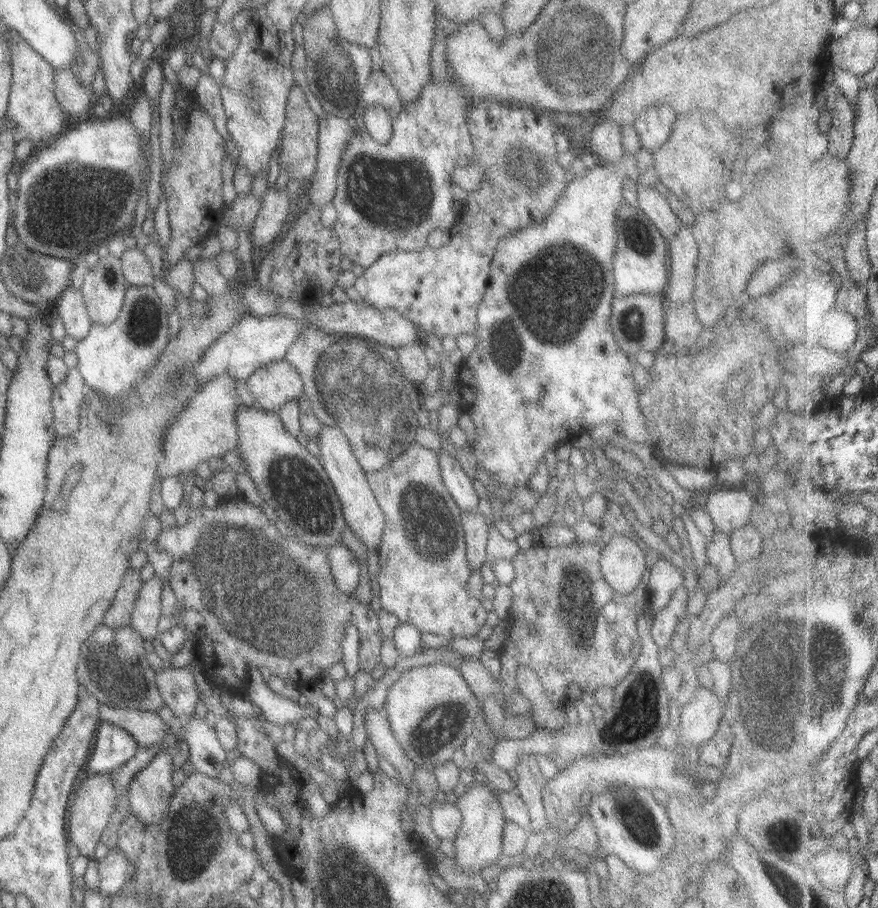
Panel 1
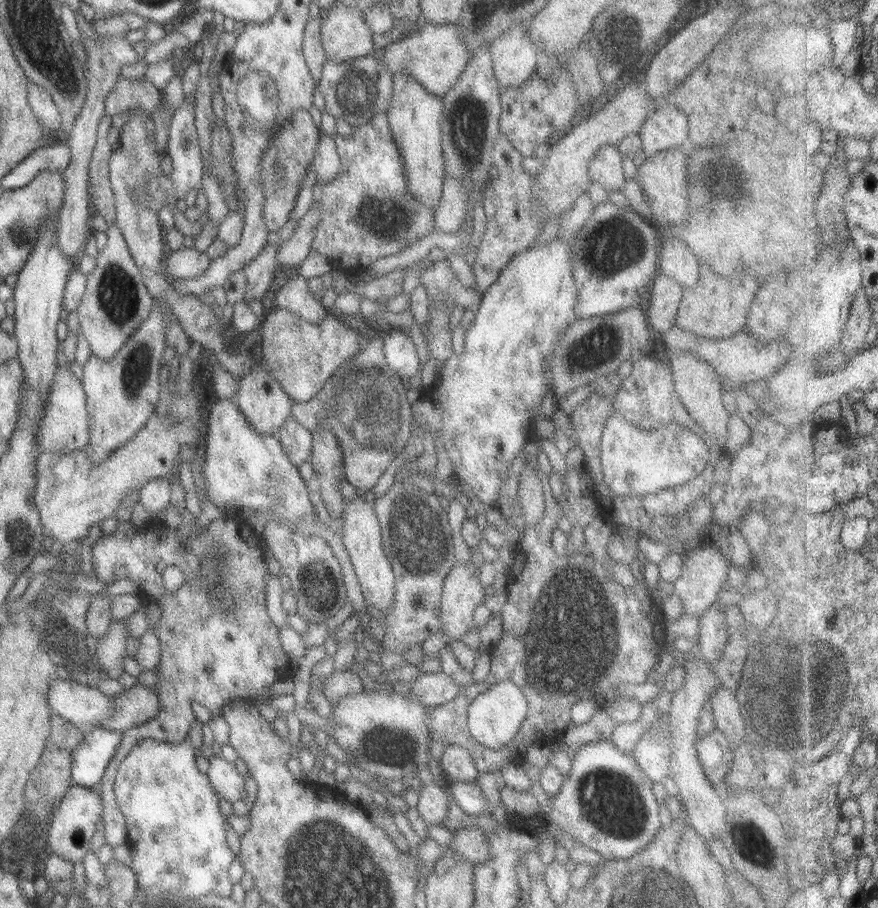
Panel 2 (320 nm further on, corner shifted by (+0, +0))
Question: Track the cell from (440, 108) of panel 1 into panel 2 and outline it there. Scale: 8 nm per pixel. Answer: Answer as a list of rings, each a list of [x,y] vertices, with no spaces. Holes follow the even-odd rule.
[[[375,112],[373,116],[366,122],[361,123],[359,126],[352,129],[351,134],[346,137],[335,135],[333,142],[335,144],[335,150],[337,150],[337,156],[339,156],[339,173],[329,182],[323,182],[323,184],[316,184],[312,187],[313,190],[313,207],[321,211],[321,220],[318,224],[315,224],[315,232],[313,232],[313,242],[310,244],[310,252],[317,252],[317,254],[327,259],[342,260],[347,266],[351,268],[359,268],[363,270],[368,264],[389,255],[397,255],[406,246],[410,246],[417,240],[423,238],[426,235],[432,235],[434,215],[430,206],[421,205],[415,197],[411,197],[411,192],[407,191],[407,184],[405,179],[405,171],[403,171],[403,160],[399,155],[399,150],[393,143],[392,136],[390,135],[390,128],[384,113]]]

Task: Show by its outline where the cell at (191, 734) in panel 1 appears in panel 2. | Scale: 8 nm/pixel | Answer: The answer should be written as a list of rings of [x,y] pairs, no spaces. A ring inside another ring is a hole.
[[[209,753],[209,768],[206,772],[207,782],[223,800],[229,803],[242,801],[244,798],[244,780],[231,762],[219,754],[212,757]]]

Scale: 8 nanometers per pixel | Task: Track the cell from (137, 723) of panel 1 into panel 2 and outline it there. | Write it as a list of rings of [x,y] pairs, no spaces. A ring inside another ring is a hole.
[[[57,679],[47,690],[51,715],[82,728],[97,726],[113,714],[113,697],[71,680]]]

